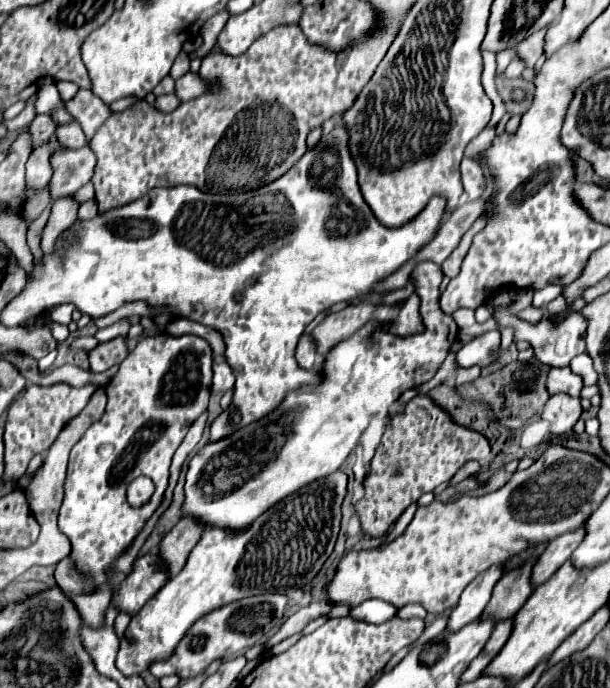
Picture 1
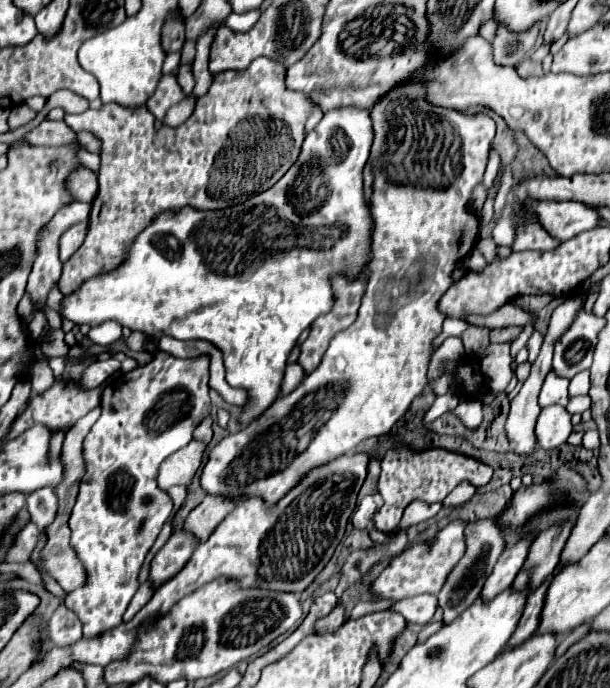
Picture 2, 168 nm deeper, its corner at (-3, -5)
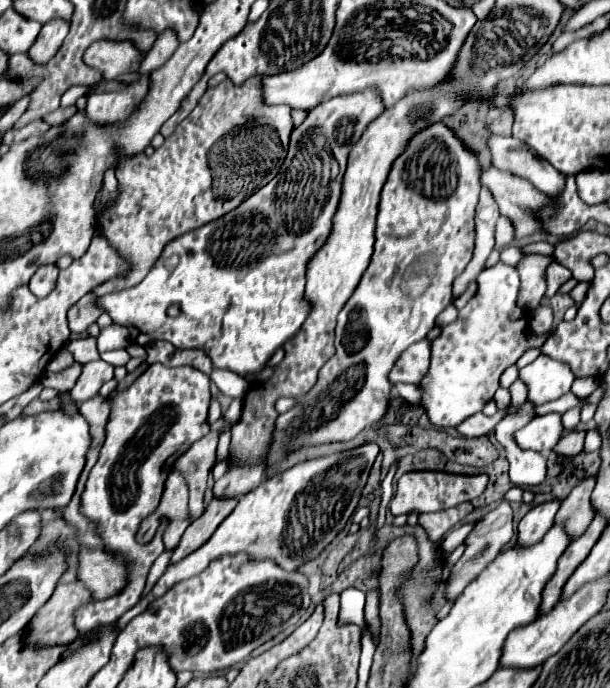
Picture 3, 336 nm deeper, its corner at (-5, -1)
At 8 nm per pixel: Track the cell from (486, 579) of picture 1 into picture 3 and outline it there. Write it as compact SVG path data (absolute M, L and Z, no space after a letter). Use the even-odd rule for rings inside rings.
M551 500L551 502L541 502L533 506L523 520L519 522L519 534L517 534L517 544L515 546L533 546L537 544L553 526L553 518L559 510L561 500Z

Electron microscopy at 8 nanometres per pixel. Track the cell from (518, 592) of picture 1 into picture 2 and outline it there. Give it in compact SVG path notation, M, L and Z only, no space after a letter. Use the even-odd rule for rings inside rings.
M561 522L561 524L555 524L547 530L543 530L535 538L535 542L529 550L527 562L513 582L513 586L517 590L521 590L523 586L531 586L531 590L535 590L547 578L547 574L551 574L555 570L555 566L559 564L561 550L571 534L571 528L573 528L573 524Z

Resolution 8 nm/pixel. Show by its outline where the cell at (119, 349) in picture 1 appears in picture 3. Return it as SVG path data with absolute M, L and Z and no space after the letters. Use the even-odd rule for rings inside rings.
M105 360L87 362L83 366L83 372L81 372L77 384L71 390L71 398L77 404L81 404L81 402L93 398L99 392L99 388L103 386L103 382L107 382L111 378L113 378L113 366L111 364L107 364Z

